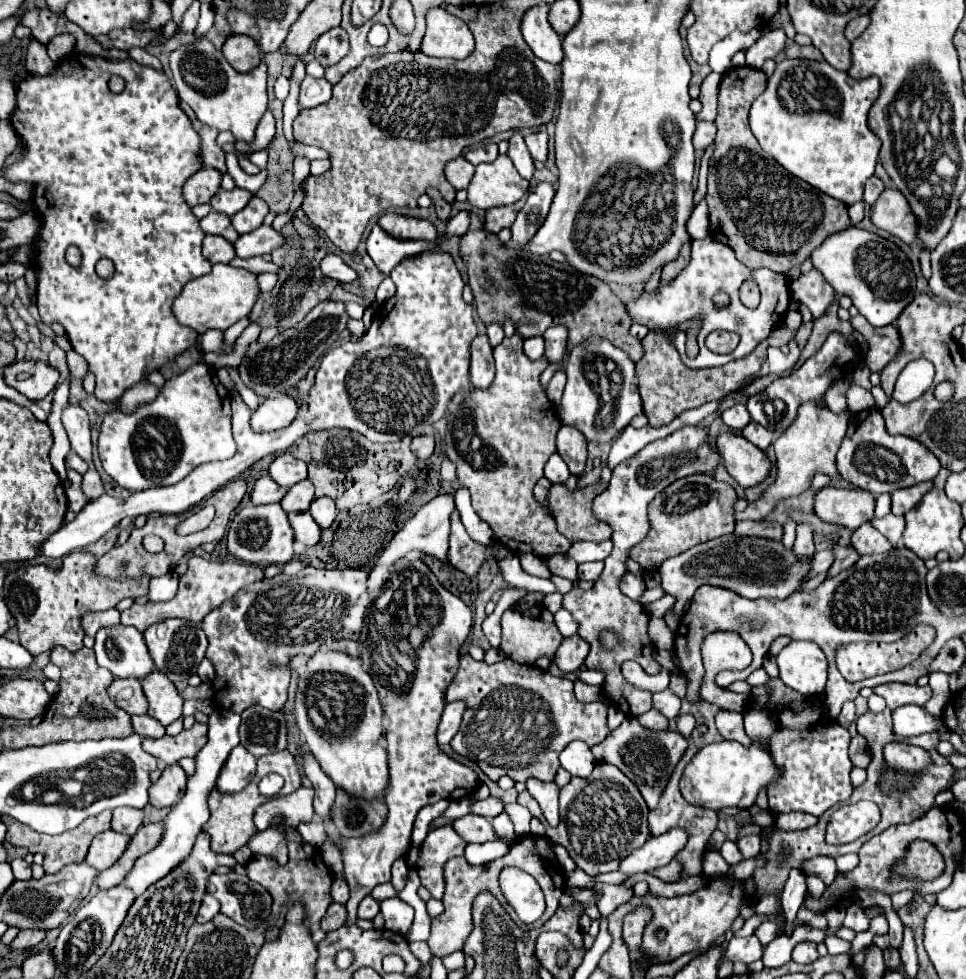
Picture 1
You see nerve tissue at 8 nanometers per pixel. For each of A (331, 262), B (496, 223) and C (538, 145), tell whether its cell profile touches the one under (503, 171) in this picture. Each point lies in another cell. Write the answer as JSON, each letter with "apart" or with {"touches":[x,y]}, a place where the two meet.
{"A":"apart","B":{"touches":[508,203]},"C":"apart"}

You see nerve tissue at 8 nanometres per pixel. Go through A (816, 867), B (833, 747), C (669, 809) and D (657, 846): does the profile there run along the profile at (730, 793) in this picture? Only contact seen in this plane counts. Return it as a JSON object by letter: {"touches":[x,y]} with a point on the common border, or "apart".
{"A":"apart","B":{"touches":[774,759]},"C":{"touches":[682,794]},"D":"apart"}

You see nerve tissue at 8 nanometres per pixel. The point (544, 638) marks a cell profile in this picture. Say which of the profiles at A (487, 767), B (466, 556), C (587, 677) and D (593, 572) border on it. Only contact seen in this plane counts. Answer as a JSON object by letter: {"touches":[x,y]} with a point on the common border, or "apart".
{"A":{"touches":[513,660]},"B":"apart","C":"apart","D":"apart"}

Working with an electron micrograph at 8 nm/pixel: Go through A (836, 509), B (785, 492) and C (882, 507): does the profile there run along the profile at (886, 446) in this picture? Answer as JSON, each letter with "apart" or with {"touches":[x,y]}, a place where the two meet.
{"A":{"touches":[866,490]},"B":{"touches":[839,448]},"C":{"touches":[883,493]}}

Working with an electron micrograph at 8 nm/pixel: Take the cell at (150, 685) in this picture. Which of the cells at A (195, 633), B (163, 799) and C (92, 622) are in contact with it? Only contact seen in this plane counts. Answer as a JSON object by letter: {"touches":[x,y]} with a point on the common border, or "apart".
{"A":{"touches":[167,677]},"B":"apart","C":"apart"}

